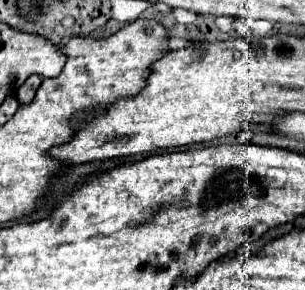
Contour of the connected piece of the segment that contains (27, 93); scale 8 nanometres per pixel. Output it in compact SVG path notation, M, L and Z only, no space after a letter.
M31 75L31 77L21 85L21 89L17 91L17 101L19 101L19 105L29 105L29 103L33 101L35 91L37 91L39 85L41 85L41 77L39 77L39 75Z

